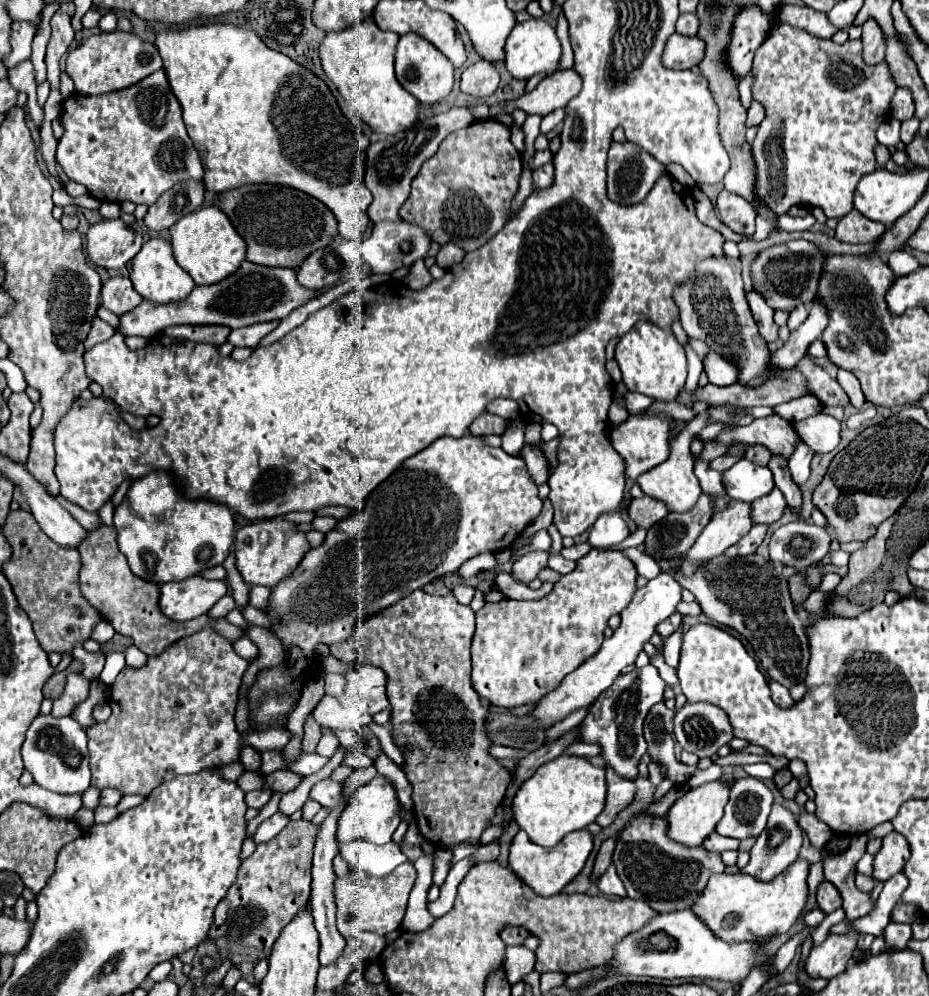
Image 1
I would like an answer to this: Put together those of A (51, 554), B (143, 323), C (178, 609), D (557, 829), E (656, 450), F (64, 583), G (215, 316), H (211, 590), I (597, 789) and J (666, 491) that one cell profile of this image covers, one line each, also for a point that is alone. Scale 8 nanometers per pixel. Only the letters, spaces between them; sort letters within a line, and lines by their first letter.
A F
B G
C H
D I
E
J

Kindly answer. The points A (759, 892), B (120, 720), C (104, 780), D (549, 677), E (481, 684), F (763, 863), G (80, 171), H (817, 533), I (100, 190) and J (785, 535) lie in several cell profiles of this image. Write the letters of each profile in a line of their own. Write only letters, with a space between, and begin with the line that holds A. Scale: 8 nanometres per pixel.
A
B C
D E
F
G I
H J

